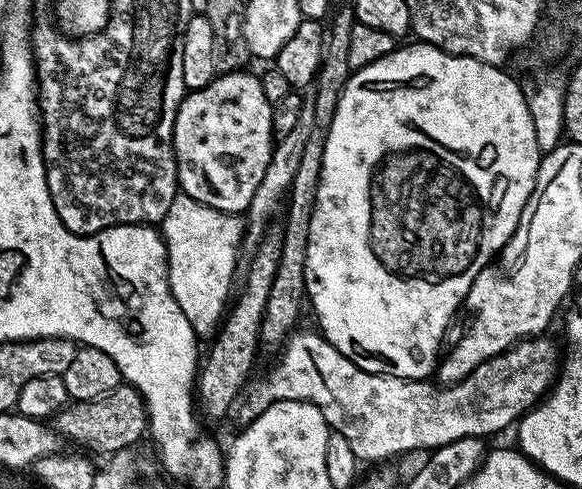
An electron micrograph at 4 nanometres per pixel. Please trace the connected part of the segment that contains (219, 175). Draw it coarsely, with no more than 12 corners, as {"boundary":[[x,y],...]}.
{"boundary":[[221,72],[185,92],[179,188],[240,215],[270,163],[261,78]]}

